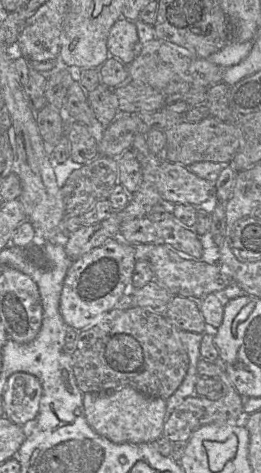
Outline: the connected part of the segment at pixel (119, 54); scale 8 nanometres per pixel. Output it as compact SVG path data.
M121 17L110 29L107 47L109 56L129 66L140 52L135 23Z

